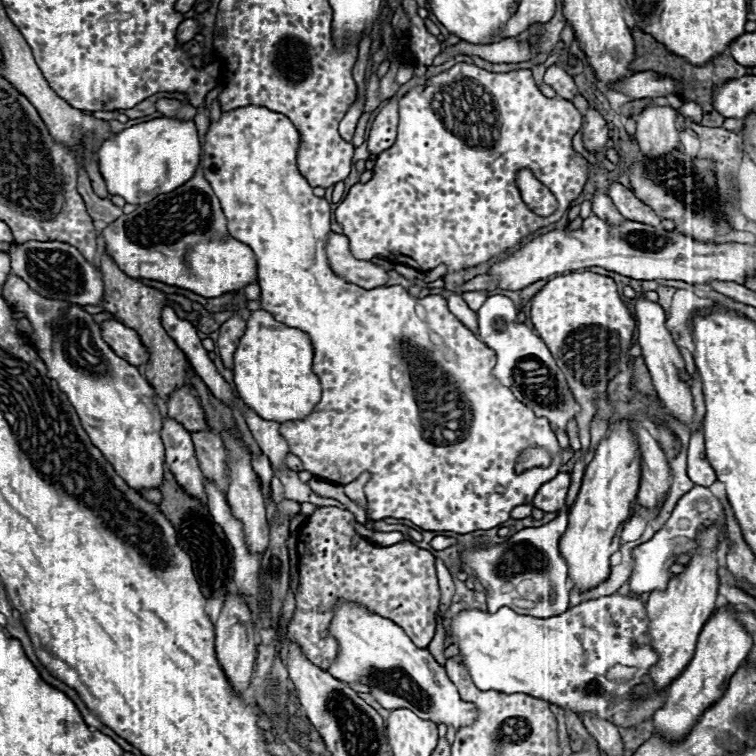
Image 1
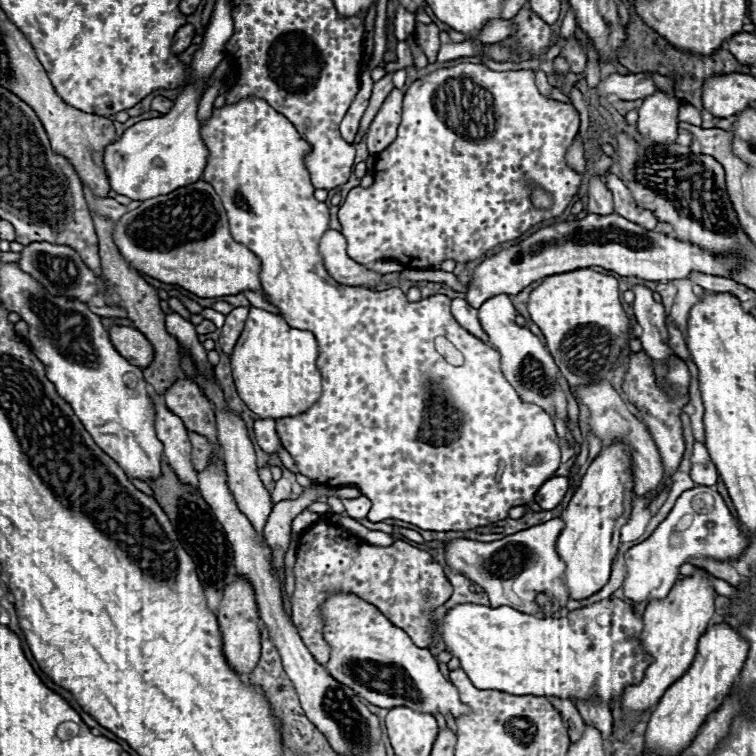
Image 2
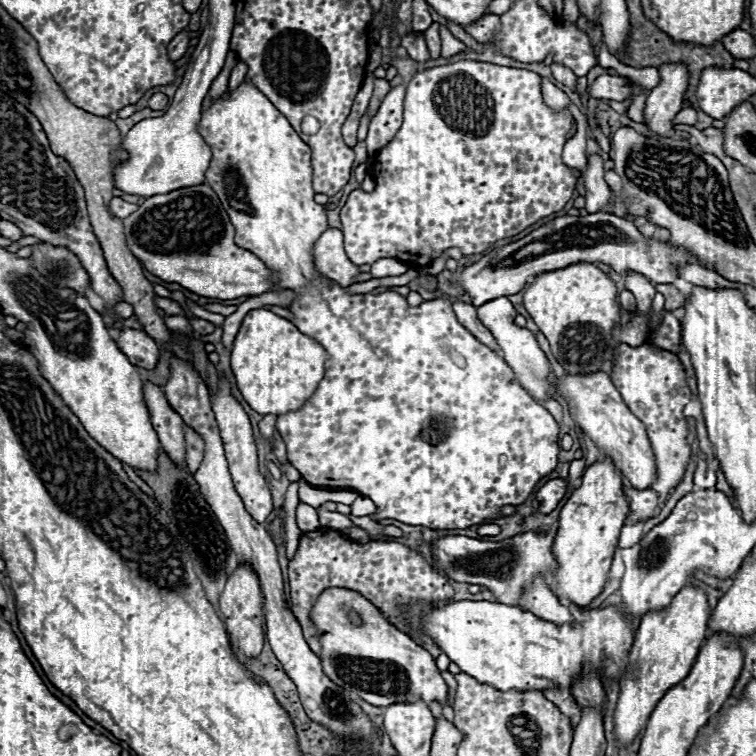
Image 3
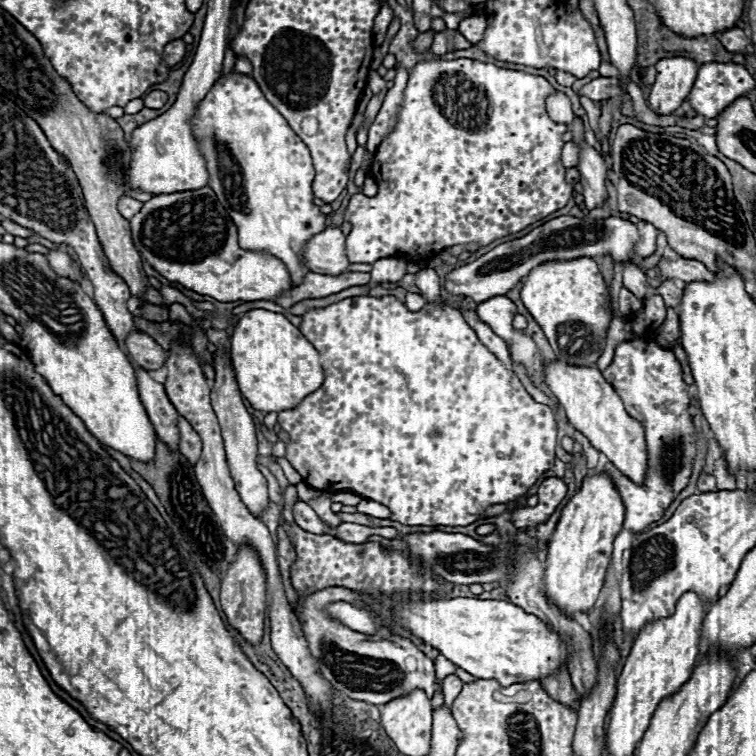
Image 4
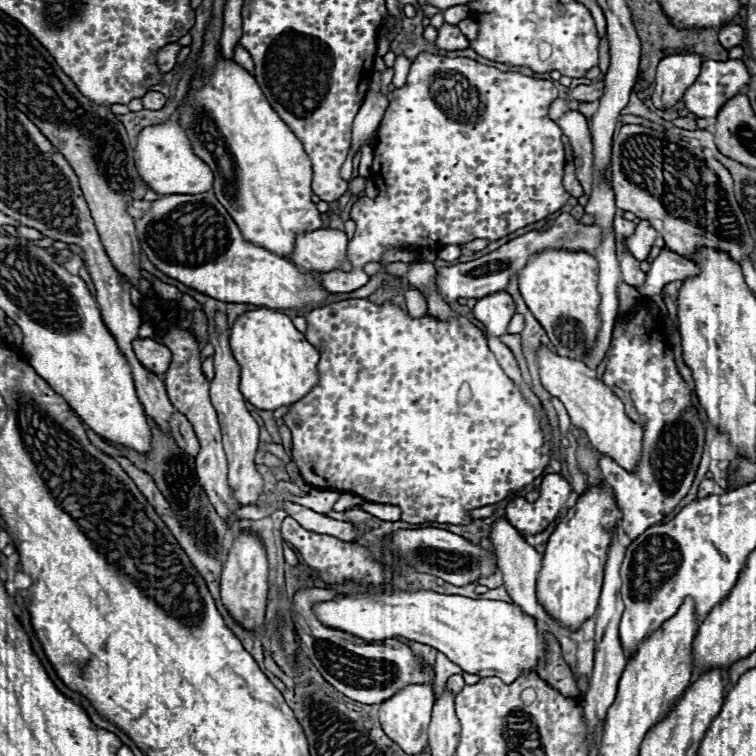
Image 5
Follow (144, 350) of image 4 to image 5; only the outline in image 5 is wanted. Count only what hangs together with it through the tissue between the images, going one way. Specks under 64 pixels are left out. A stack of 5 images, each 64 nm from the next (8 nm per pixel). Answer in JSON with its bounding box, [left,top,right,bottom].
[132,338,172,374]

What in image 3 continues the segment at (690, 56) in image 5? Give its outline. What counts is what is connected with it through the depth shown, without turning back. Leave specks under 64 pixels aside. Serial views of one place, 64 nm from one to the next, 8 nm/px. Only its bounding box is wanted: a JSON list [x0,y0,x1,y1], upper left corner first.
[646,62,688,136]

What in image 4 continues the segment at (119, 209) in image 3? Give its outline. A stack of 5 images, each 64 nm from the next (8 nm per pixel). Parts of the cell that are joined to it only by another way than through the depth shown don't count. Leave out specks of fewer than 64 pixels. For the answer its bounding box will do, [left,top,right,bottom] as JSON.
[118,198,144,218]

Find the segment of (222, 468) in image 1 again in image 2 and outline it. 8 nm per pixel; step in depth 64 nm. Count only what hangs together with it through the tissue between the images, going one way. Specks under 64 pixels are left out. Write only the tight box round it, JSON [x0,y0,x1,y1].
[188,432,212,472]

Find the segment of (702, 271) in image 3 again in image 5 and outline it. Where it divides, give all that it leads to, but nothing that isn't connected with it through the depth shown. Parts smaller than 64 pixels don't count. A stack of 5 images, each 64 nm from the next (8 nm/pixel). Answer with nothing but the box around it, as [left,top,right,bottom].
[638,248,698,296]

